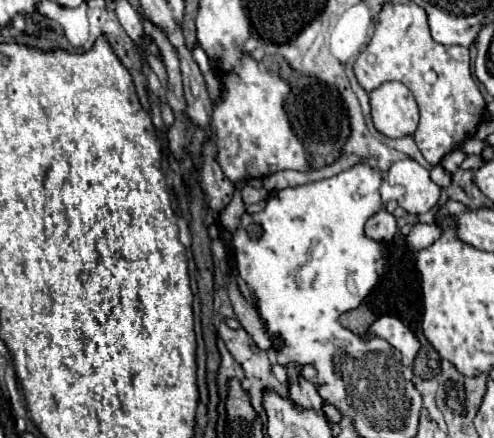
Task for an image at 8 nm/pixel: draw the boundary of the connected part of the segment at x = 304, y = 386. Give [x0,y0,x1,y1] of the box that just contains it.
[286,365,324,415]

